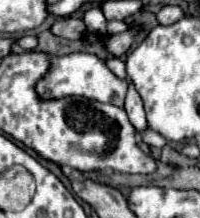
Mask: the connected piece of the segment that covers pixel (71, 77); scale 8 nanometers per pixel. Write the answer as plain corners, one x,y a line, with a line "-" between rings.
71,53
71,55
61,55
53,59
53,67
47,73
47,77
43,81
39,81
37,91
43,97
67,97
67,95
79,95
79,97
87,97
87,99
95,99
95,101
103,101
103,103
113,103
123,107
123,99
125,99
125,91
127,91
127,81
117,79
111,69
97,57
97,55
89,55
89,53

